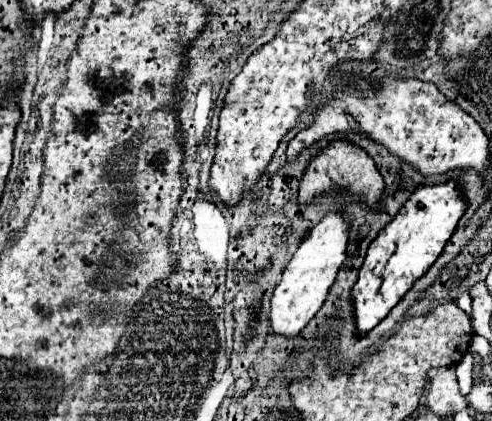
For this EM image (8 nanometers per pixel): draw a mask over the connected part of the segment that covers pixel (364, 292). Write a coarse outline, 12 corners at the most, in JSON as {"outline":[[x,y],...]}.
{"outline":[[418,187],[368,247],[350,293],[372,331],[434,265],[466,203]]}

